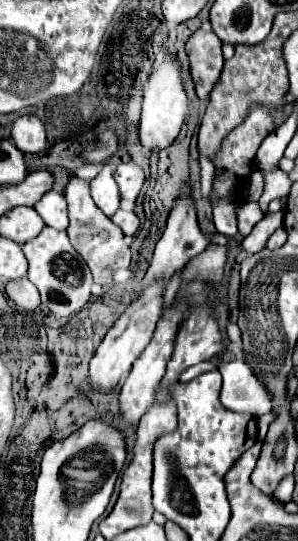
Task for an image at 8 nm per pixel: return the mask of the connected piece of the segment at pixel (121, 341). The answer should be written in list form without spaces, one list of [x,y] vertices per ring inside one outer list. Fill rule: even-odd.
[[[149,287],[149,291],[145,291],[145,295],[137,299],[137,303],[131,303],[127,307],[127,311],[113,325],[113,329],[107,331],[105,339],[101,341],[89,363],[89,379],[95,389],[99,389],[101,393],[109,393],[129,375],[133,363],[139,359],[139,355],[145,351],[145,347],[153,337],[155,325],[161,317],[161,305],[163,295],[157,295],[157,287]]]

